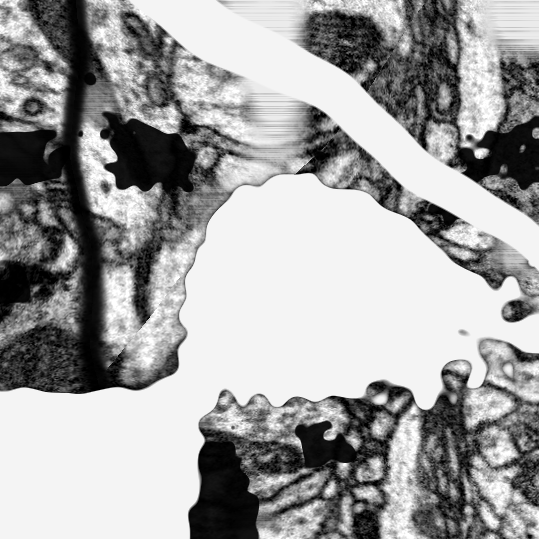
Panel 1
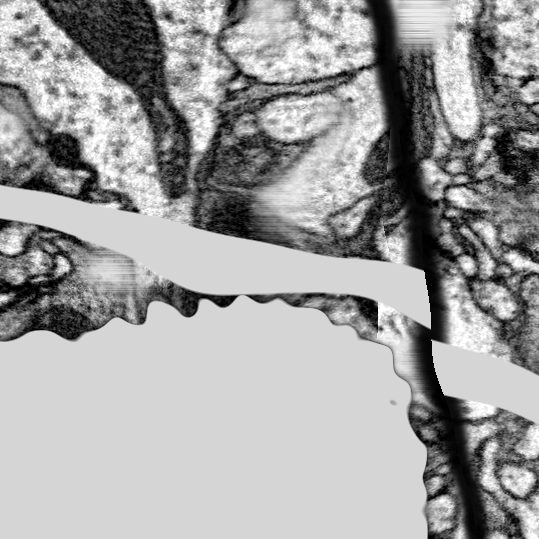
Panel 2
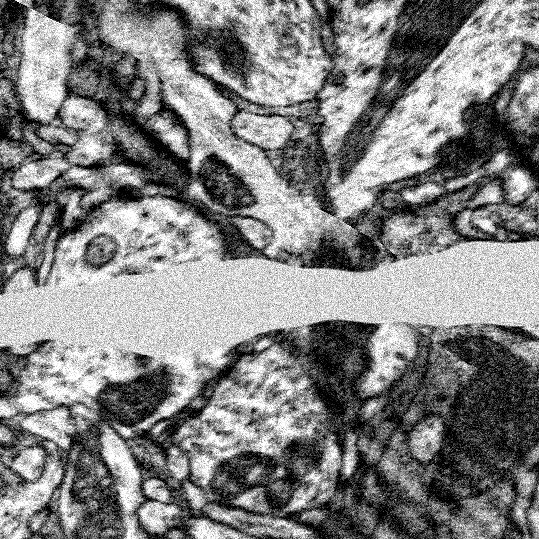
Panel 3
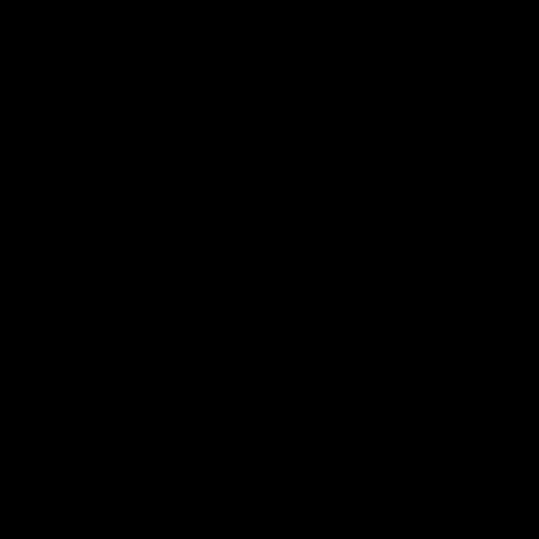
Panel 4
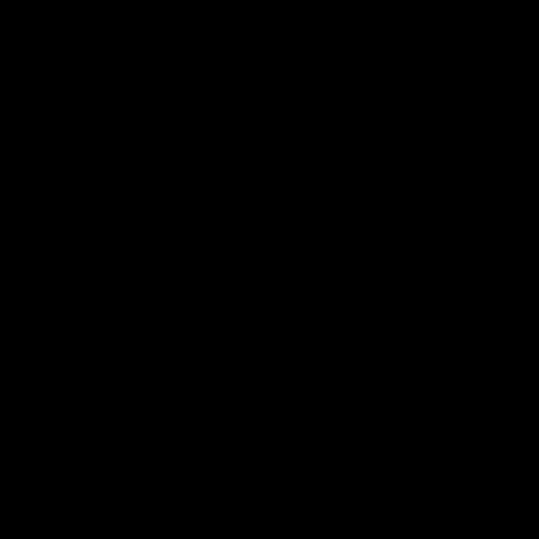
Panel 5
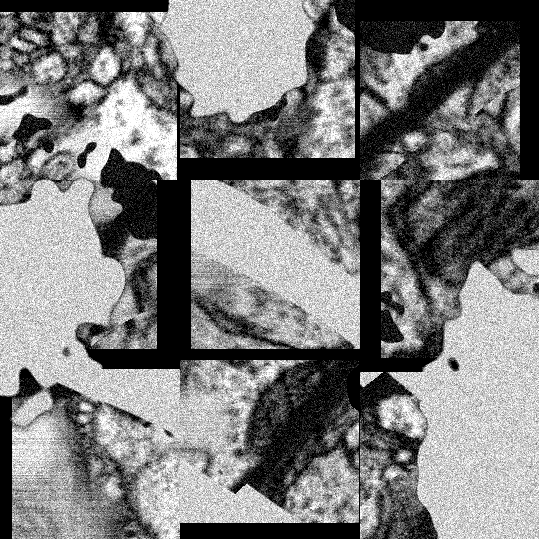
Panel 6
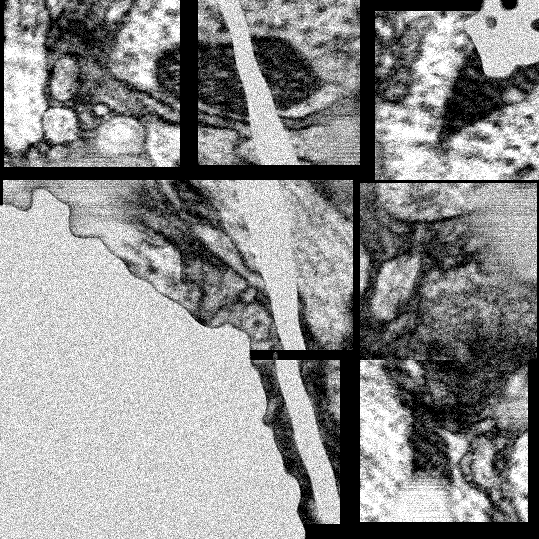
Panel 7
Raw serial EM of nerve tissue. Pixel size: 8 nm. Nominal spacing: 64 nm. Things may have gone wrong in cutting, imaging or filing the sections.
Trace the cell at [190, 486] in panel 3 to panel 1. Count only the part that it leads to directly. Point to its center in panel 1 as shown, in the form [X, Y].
[330, 489]

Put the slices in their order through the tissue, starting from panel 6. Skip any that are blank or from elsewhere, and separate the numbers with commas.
6, 2, 3, 1, 7

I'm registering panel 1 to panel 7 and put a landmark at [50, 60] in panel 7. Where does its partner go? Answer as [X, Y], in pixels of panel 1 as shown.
[453, 64]

